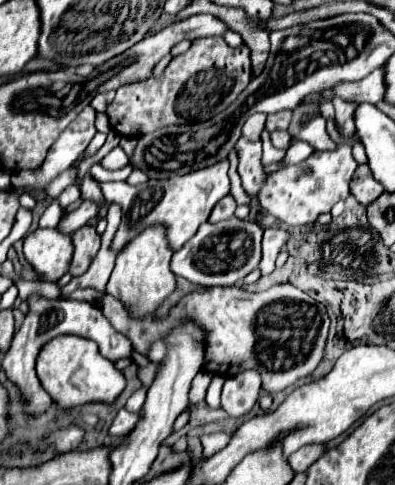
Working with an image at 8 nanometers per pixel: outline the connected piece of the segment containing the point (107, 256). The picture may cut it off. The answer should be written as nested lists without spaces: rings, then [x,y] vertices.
[[[116,204],[110,206],[106,220],[108,220],[108,226],[106,226],[106,232],[102,236],[102,246],[100,246],[96,258],[92,260],[88,272],[72,278],[62,288],[62,294],[70,294],[72,290],[79,288],[94,288],[106,296],[106,282],[110,278],[110,272],[114,268],[114,258],[116,258],[116,252],[112,250],[112,238],[118,230],[118,224],[120,224],[120,206],[116,206]]]

